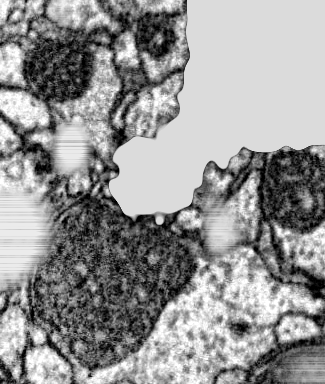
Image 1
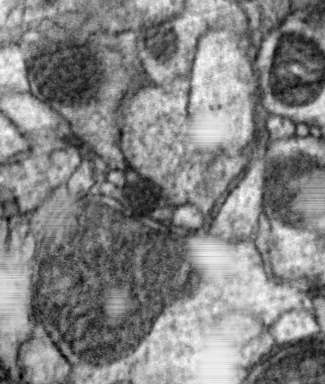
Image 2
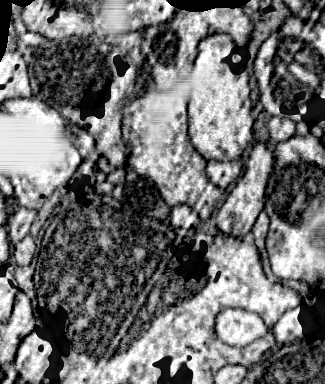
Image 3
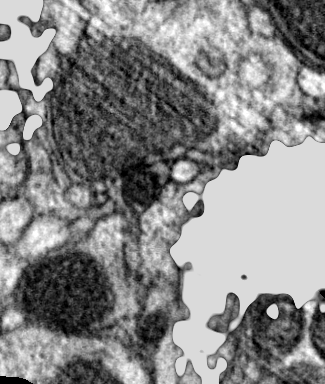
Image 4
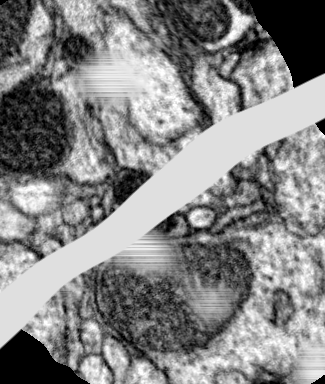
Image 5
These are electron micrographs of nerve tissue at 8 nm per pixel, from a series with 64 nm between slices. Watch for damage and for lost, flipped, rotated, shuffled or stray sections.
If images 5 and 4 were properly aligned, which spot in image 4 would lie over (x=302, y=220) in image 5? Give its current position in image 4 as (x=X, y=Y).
(x=273, y=122)

